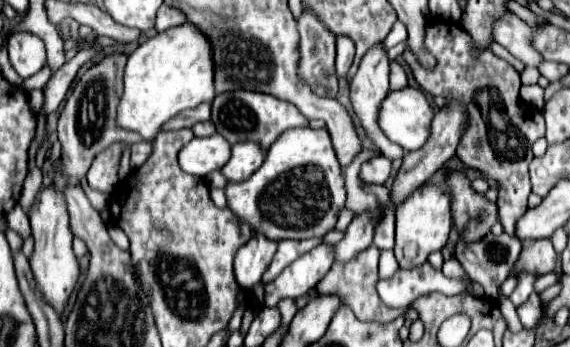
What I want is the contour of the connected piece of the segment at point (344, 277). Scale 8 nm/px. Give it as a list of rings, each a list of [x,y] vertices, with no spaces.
[[[374,245],[370,249],[366,249],[364,253],[360,253],[354,261],[348,263],[338,263],[332,265],[330,271],[326,273],[326,277],[318,283],[316,291],[320,295],[338,295],[344,303],[348,303],[354,311],[354,315],[360,321],[378,321],[380,323],[380,297],[374,289],[376,281],[379,279],[378,266],[379,266],[380,251]]]

